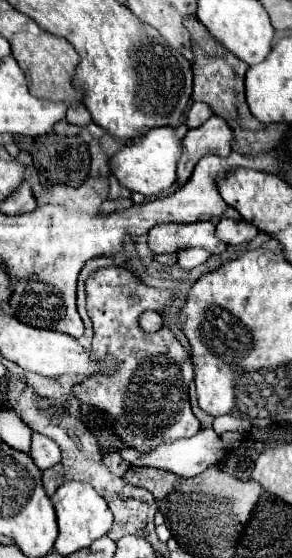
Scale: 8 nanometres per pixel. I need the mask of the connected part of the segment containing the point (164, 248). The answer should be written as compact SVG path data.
M211 221L189 225L155 225L149 231L147 245L153 253L177 253L189 247L203 247L219 255L227 249L227 245L215 237L215 225Z

